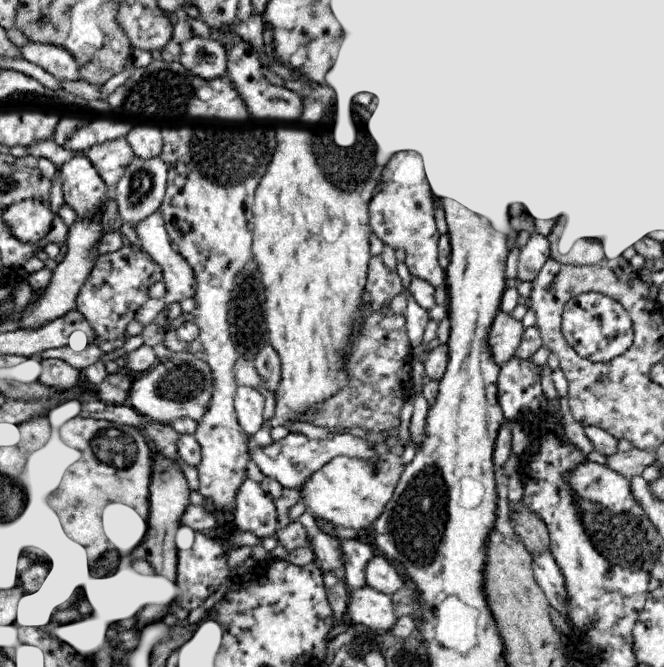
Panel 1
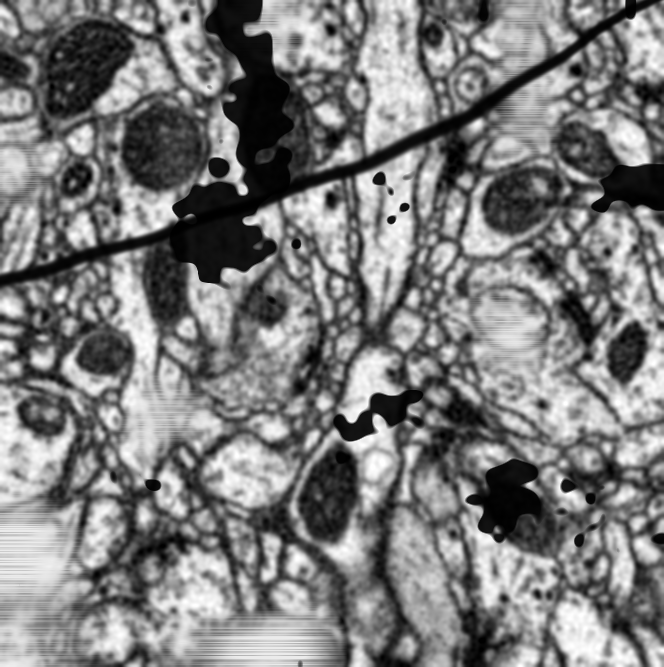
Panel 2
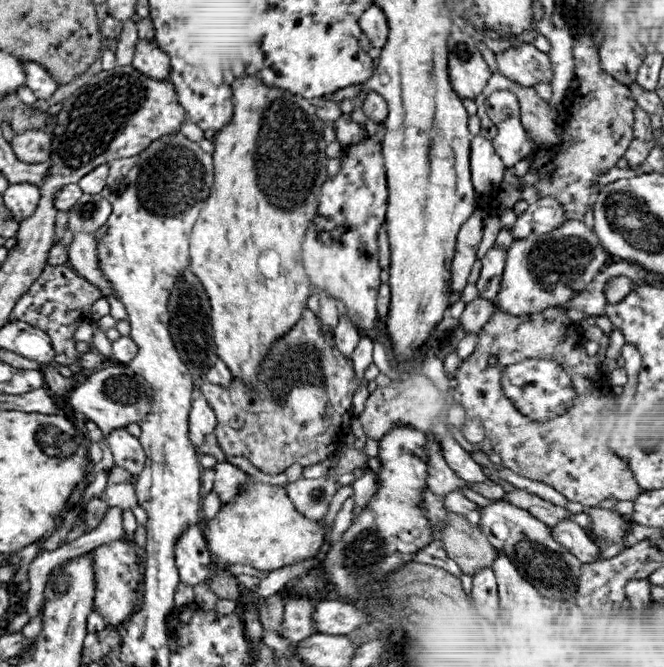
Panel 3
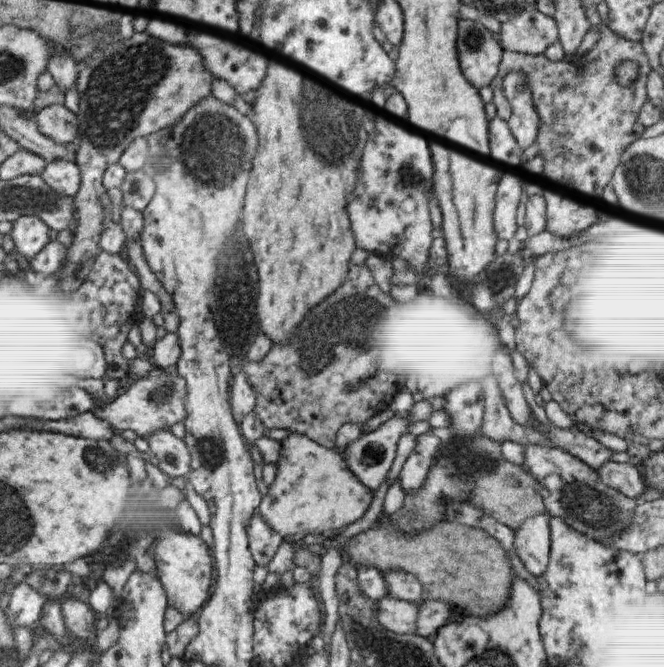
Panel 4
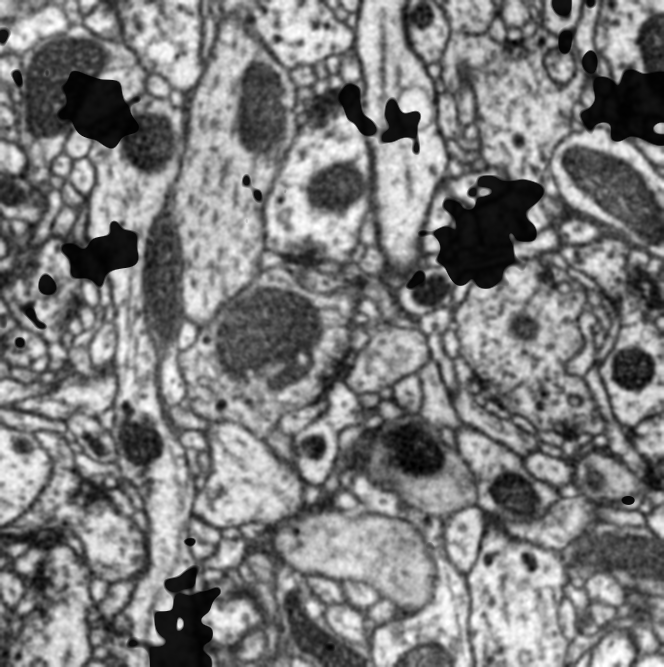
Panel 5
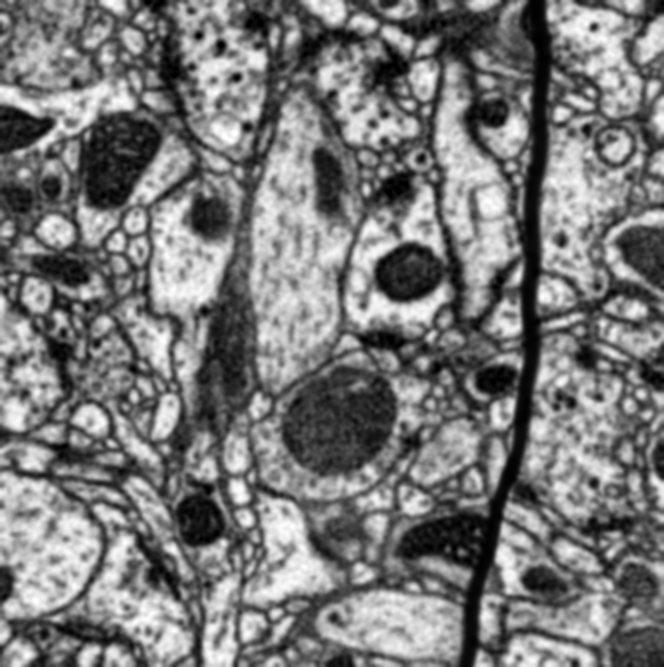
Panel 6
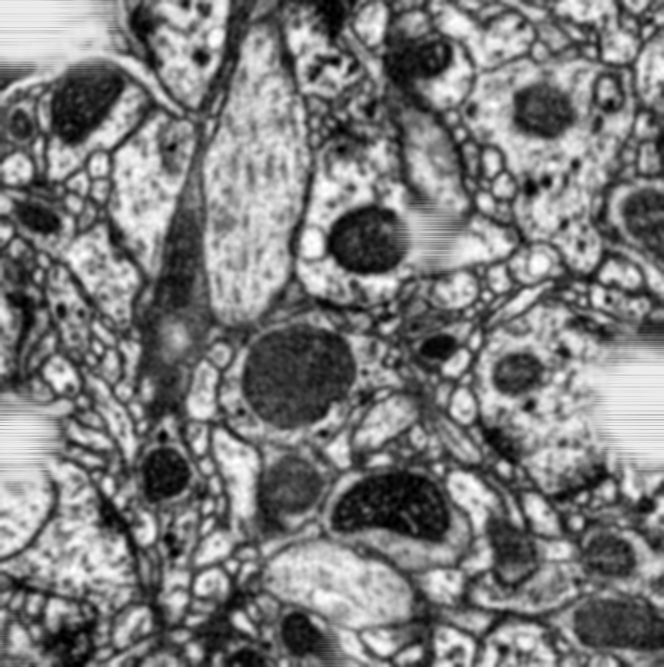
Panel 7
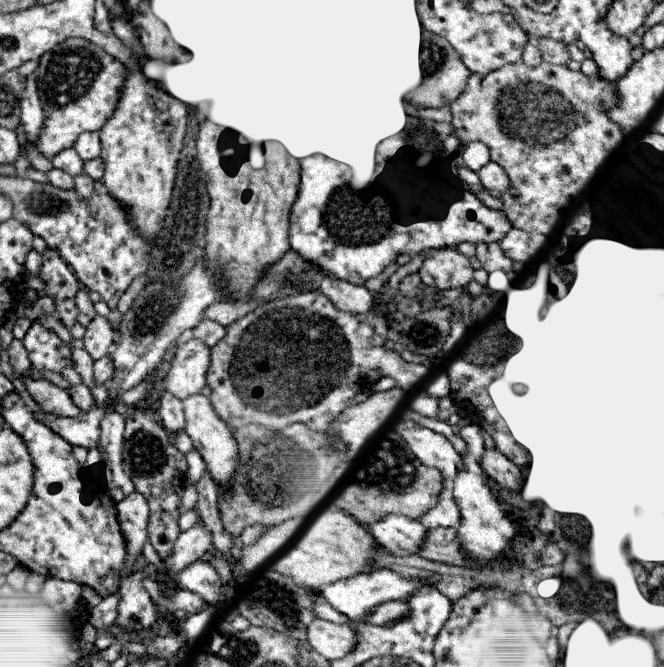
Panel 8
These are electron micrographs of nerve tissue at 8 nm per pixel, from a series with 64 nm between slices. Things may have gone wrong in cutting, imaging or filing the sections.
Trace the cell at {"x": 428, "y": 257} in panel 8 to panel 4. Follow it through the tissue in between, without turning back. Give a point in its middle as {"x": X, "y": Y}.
{"x": 509, "y": 195}

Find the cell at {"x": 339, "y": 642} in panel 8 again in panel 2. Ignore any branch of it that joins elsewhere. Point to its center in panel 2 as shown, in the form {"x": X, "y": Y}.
{"x": 288, "y": 597}

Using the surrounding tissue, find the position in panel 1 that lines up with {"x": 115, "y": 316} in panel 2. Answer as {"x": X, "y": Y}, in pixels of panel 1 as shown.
{"x": 193, "y": 344}

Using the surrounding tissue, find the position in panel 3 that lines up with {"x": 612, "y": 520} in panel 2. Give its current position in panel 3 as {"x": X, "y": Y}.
{"x": 633, "y": 572}

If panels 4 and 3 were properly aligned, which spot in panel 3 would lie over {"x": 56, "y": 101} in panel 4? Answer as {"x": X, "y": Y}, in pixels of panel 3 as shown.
{"x": 32, "y": 122}

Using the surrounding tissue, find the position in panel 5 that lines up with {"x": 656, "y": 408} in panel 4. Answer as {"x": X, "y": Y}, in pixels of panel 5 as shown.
{"x": 589, "y": 406}

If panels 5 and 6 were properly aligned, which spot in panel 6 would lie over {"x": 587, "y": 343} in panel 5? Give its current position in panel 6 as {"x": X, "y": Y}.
{"x": 625, "y": 429}

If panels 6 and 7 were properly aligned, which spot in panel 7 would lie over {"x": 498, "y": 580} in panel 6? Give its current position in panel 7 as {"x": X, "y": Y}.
{"x": 478, "y": 554}

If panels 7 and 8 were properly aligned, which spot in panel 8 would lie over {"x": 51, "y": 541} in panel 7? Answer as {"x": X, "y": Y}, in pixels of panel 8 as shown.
{"x": 44, "y": 518}

